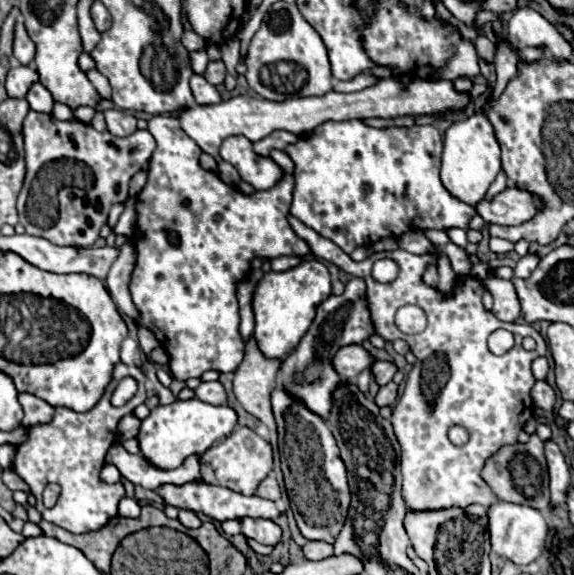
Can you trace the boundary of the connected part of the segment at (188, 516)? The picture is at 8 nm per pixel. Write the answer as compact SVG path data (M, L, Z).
M181 509L181 511L179 511L179 521L181 521L185 527L189 527L189 529L201 527L201 519L199 519L193 511L187 511L187 509Z

